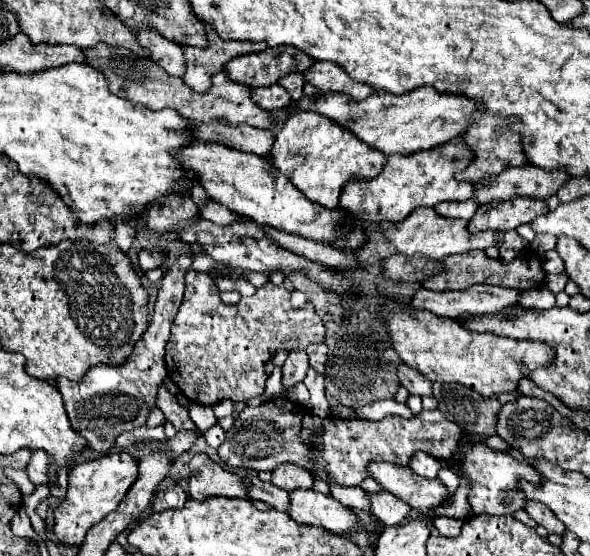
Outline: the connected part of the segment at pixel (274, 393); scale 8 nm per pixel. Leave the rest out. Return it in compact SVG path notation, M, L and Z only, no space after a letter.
M274 368L272 374L268 377L265 387L265 392L260 395L259 397L250 399L246 402L247 406L258 406L261 403L276 399L277 397L281 397L283 393L283 386L282 386L282 369L281 368Z

